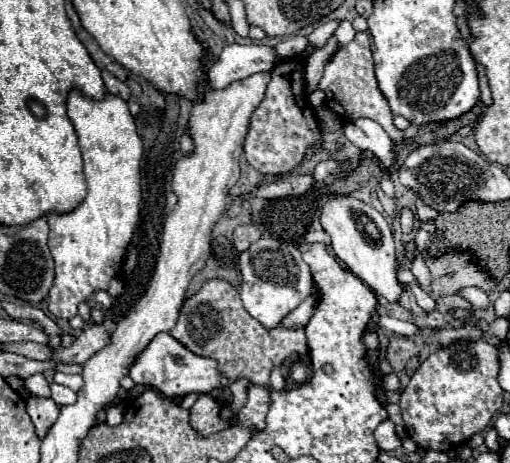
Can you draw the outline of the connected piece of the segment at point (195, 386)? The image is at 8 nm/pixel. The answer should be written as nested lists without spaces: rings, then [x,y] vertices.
[[[157,334],[157,338],[153,338],[153,342],[149,342],[149,346],[137,356],[137,362],[129,366],[129,376],[135,384],[147,384],[169,398],[187,396],[191,392],[207,394],[217,386],[227,386],[229,382],[217,372],[215,360],[189,352],[171,334]]]

